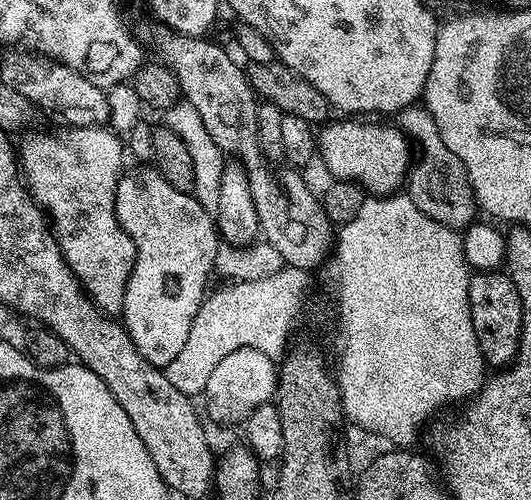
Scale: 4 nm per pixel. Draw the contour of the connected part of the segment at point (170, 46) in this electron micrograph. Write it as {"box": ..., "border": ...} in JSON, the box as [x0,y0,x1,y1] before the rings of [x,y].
{"box":[150,26,336,270],"border":[[[154,26],[150,44],[158,51],[157,59],[179,80],[185,103],[196,106],[208,134],[212,134],[212,142],[246,169],[252,202],[256,202],[261,239],[266,239],[272,251],[280,254],[283,265],[313,270],[329,252],[331,255],[336,244],[336,228],[323,214],[321,199],[306,185],[305,178],[298,173],[301,171],[286,170],[290,172],[281,176],[274,169],[277,167],[263,156],[256,138],[259,101],[247,69],[242,69],[210,38],[185,36],[165,26]]]}

